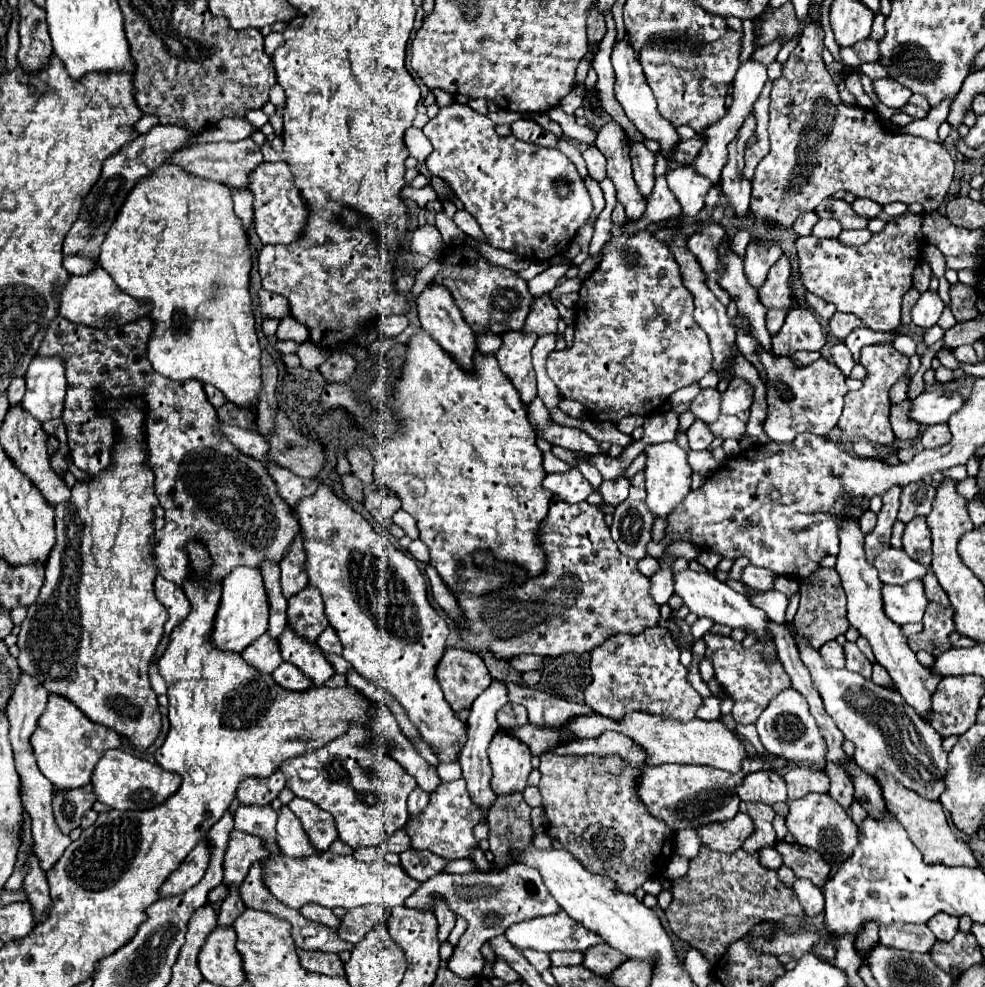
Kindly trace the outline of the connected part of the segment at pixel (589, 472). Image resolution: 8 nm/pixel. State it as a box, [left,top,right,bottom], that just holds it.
[577,452,603,490]

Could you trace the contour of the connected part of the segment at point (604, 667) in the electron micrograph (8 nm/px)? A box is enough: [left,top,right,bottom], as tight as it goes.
[585,626,701,720]

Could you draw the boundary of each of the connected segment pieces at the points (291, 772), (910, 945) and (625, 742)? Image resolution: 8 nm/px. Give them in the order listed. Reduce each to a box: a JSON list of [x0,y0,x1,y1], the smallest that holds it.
[[281,726,417,850],[879,922,937,952],[555,732,645,766]]

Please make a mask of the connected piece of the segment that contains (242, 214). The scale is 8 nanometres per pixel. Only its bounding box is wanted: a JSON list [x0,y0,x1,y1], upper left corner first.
[233,190,253,230]

